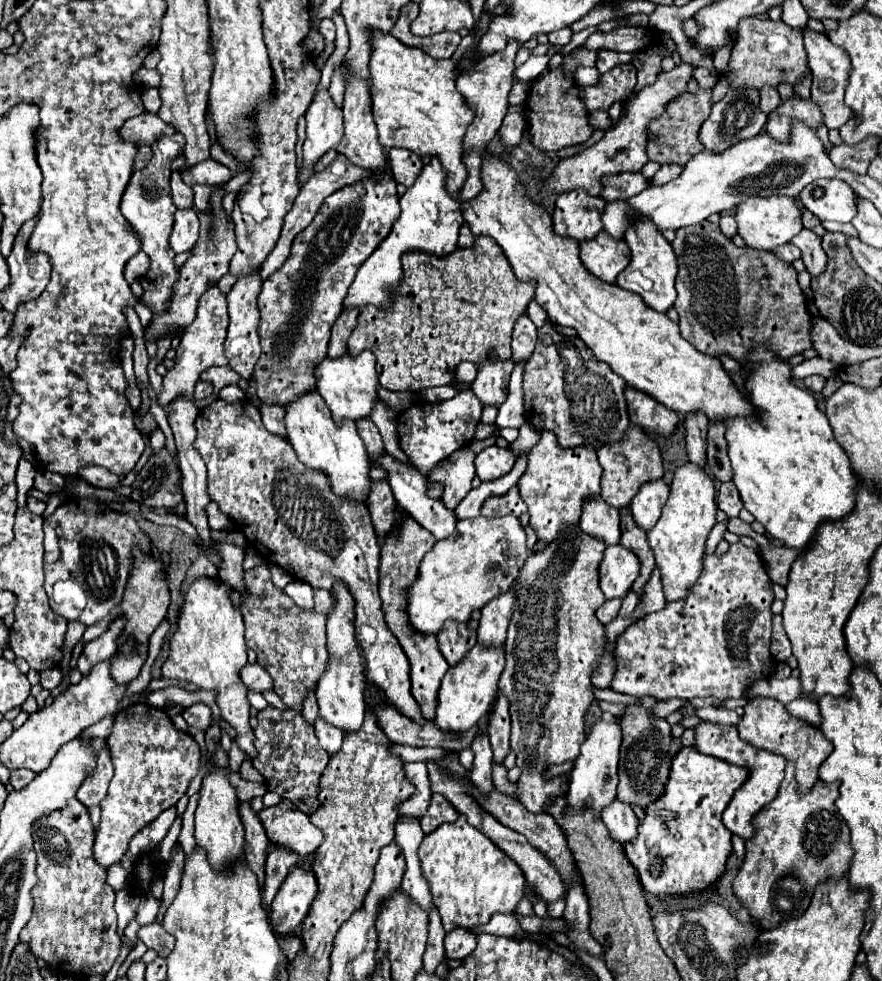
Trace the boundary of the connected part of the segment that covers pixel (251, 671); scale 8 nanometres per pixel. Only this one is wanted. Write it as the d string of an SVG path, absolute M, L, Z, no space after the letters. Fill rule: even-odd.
M245 664L239 672L243 684L255 692L263 692L263 690L271 690L273 688L273 680L271 676L265 672L265 668L261 668L261 664Z

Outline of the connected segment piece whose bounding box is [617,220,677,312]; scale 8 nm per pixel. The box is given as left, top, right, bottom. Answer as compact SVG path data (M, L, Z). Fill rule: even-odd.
M637 220L637 224L633 224L633 228L629 228L629 232L625 234L625 242L629 244L631 248L631 262L629 266L617 276L617 286L625 288L625 290L631 290L635 294L639 294L643 298L643 302L651 308L655 308L657 312L667 312L673 302L675 302L675 276L677 276L677 258L673 254L673 248L671 244L663 238L661 232L657 232L657 228L653 228L653 224L649 224L649 220ZM631 270L639 270L643 276L651 278L653 280L653 288L649 292L641 290L641 288L635 288L631 286L629 282L625 282L625 276L627 272Z

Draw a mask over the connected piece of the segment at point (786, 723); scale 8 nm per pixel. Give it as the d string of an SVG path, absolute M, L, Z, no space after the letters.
M755 696L755 698L749 698L749 702L745 704L745 714L741 716L739 724L737 724L737 730L739 730L739 736L741 740L757 746L757 748L763 748L763 750L769 750L769 752L777 752L781 756L785 756L787 760L795 762L795 778L799 782L799 792L809 792L813 788L813 784L817 782L817 770L819 766L825 762L825 758L833 752L833 744L823 736L823 732L795 716L791 716L785 708L785 704L781 704L779 700L775 698L761 698L761 696Z

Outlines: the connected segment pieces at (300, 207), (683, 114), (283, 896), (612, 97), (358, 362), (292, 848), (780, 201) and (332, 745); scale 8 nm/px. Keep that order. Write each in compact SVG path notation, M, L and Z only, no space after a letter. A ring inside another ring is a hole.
M337 154L337 160L333 160L333 164L329 164L323 172L315 172L315 174L301 186L301 192L299 192L299 196L297 196L293 208L291 208L289 214L285 216L285 224L283 224L283 230L281 230L281 238L277 240L273 252L265 258L265 264L261 264L261 278L269 278L275 270L279 270L279 268L283 266L285 258L289 256L293 238L295 238L303 228L307 228L307 226L311 224L311 220L315 218L315 214L317 214L321 202L323 202L329 194L333 194L335 190L339 190L339 188L343 188L343 186L347 186L347 184L355 184L355 182L359 182L359 180L365 180L367 176L369 176L367 170L363 170L363 168L359 168L359 166L355 166L355 164L351 164L351 162L349 162L345 156L341 156L341 154Z
M699 88L697 94L683 92L677 96L677 100L669 102L669 108L649 124L649 144L647 144L647 156L653 162L659 164L671 164L677 162L681 166L687 164L689 158L693 158L699 150L703 150L703 144L699 142L699 128L709 118L711 112L711 96L713 88Z
M295 866L289 872L285 884L281 884L271 904L269 910L271 930L277 936L293 934L301 926L315 896L317 896L317 880L313 872Z
M621 64L605 72L597 86L581 88L581 94L589 112L609 110L613 102L623 102L633 92L633 86L637 80L635 74L637 70L631 64Z
M369 350L359 352L357 356L351 356L349 352L337 360L331 360L329 356L315 368L315 380L317 380L317 392L327 402L329 410L333 412L333 418L337 424L341 424L345 418L359 420L371 416L373 404L377 400L377 370L375 370L375 356Z
M281 800L277 806L263 808L259 812L259 820L271 844L289 848L289 852L299 856L313 854L323 842L323 832L311 824L307 814L295 810L289 800Z
M769 196L769 198L747 198L745 202L737 204L735 220L739 226L739 236L745 240L747 246L757 250L773 250L785 242L789 242L797 232L803 230L801 224L801 210L795 204L795 198L789 196Z
M317 716L317 720L313 722L313 726L315 726L315 734L319 738L319 744L329 754L335 754L341 748L345 732L341 732L341 728L333 728L333 724L325 724L325 720L321 720L321 716Z

